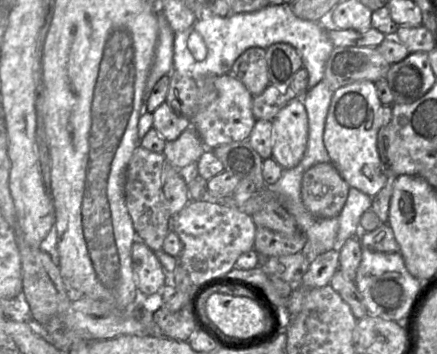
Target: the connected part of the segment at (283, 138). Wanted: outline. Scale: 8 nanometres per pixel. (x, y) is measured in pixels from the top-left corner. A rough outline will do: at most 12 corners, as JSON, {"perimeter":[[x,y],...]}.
{"perimeter":[[289,102],[272,120],[272,158],[291,169],[302,160],[308,117]]}

